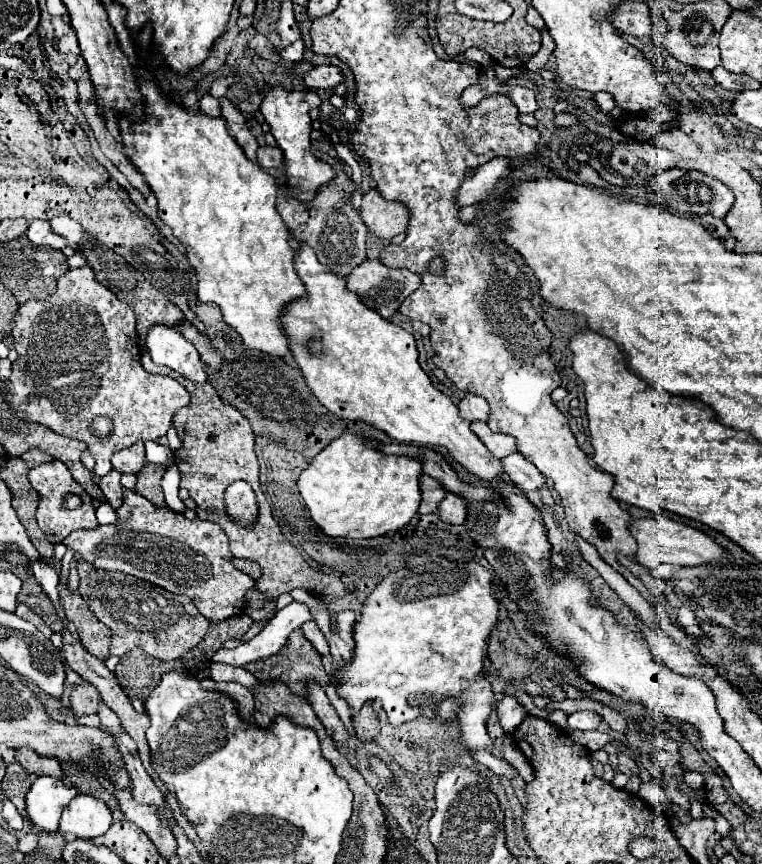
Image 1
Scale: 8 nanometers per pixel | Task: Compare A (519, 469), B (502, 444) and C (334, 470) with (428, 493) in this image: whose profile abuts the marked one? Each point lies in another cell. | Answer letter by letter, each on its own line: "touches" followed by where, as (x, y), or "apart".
A: apart
B: apart
C: touches (420, 493)

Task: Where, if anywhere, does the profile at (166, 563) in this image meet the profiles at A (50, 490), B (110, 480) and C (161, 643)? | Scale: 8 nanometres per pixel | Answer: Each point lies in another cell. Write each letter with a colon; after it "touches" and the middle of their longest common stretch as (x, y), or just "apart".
A: touches (80, 529)
B: touches (122, 499)
C: touches (149, 582)

